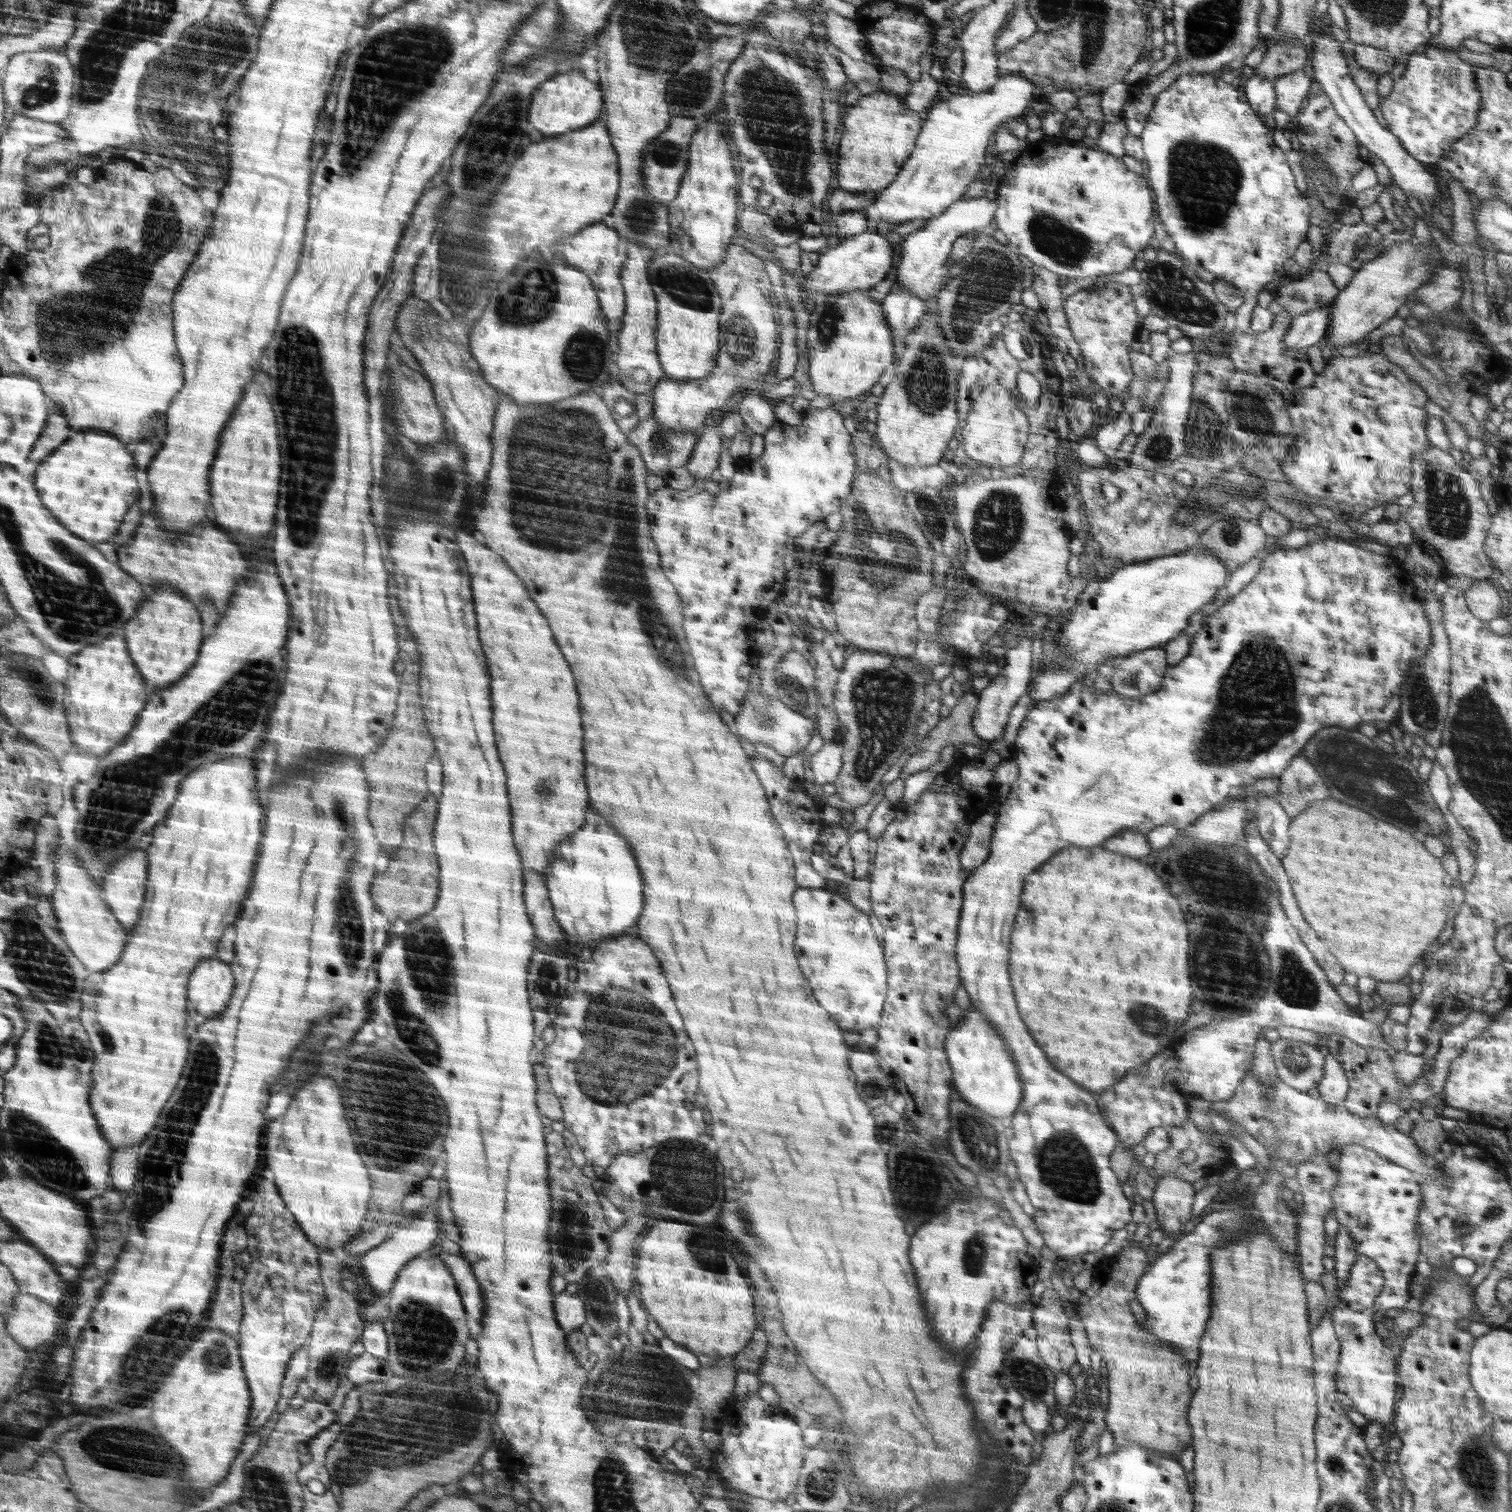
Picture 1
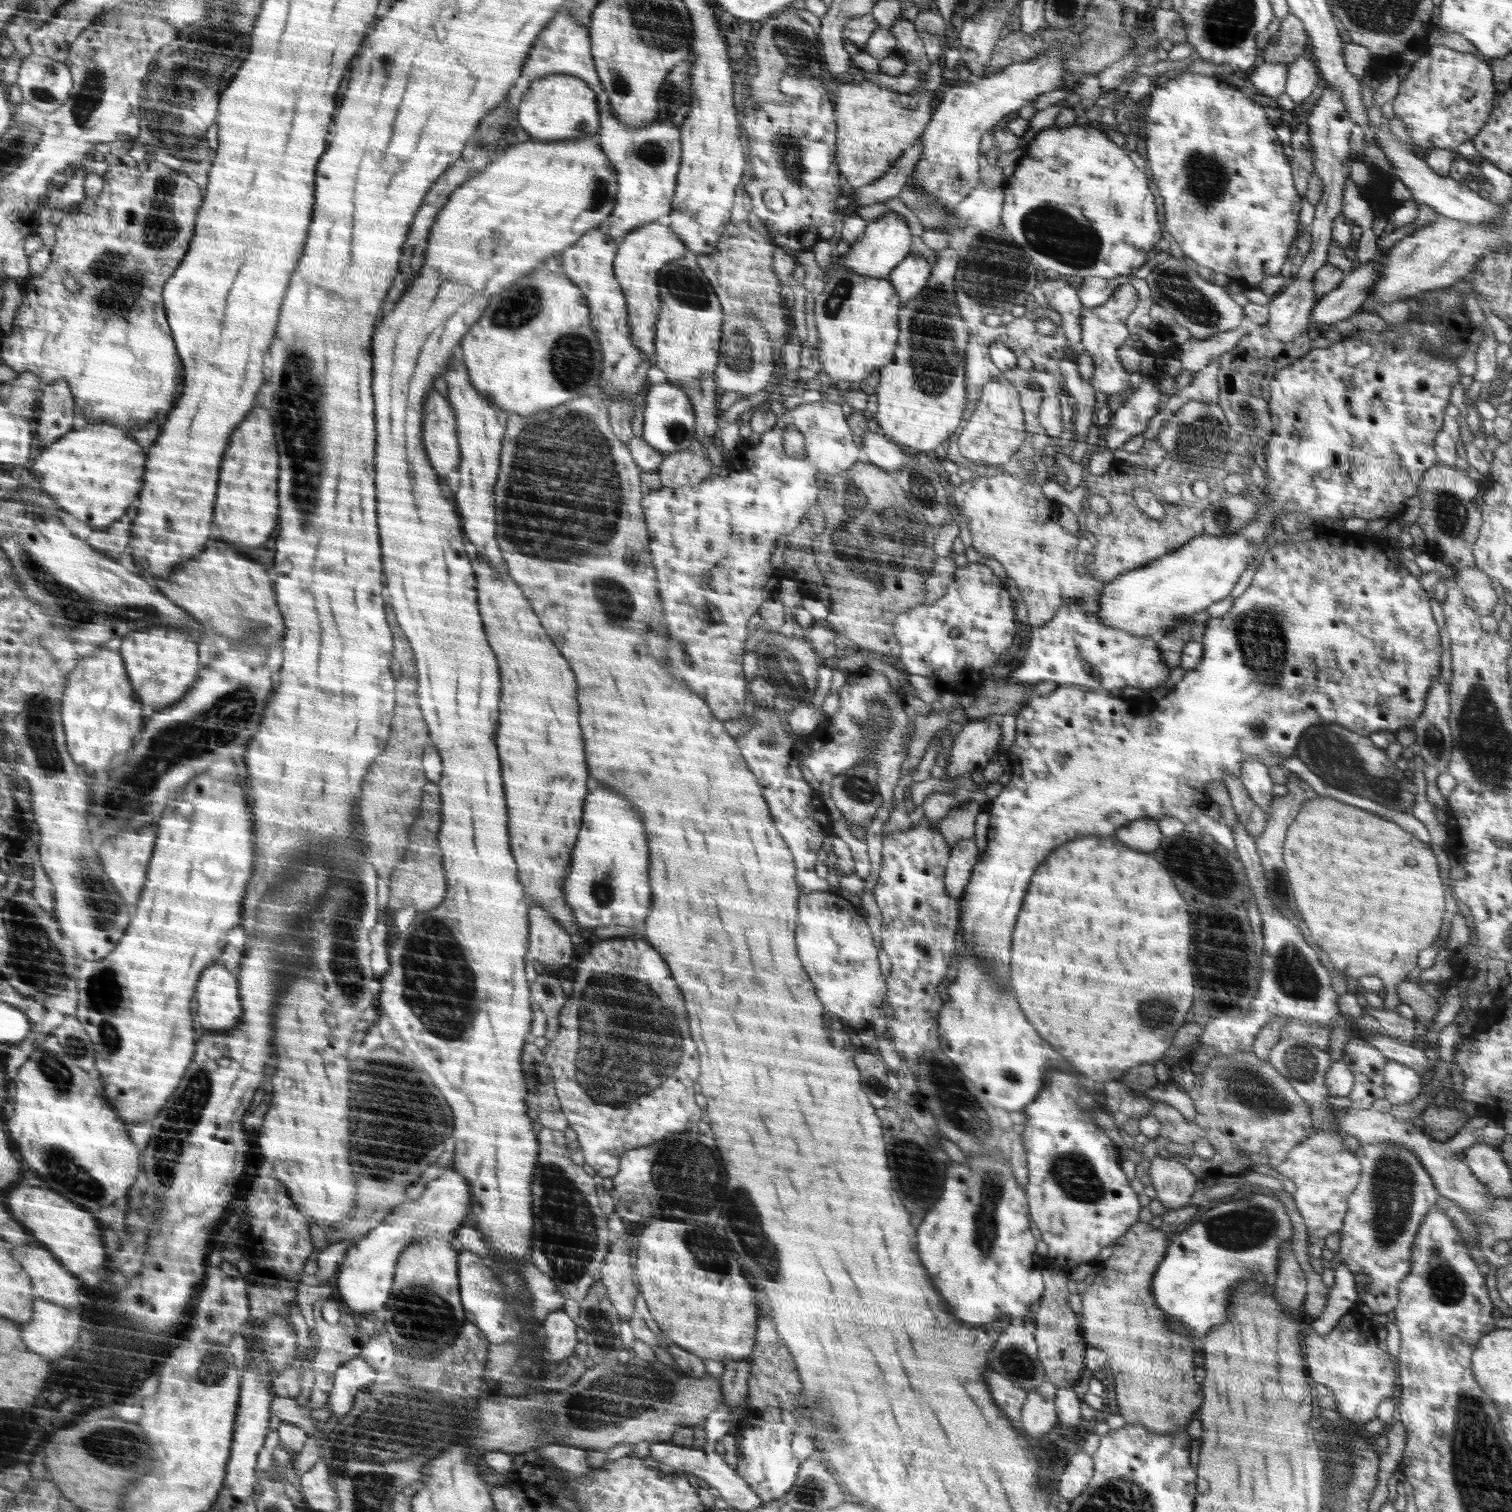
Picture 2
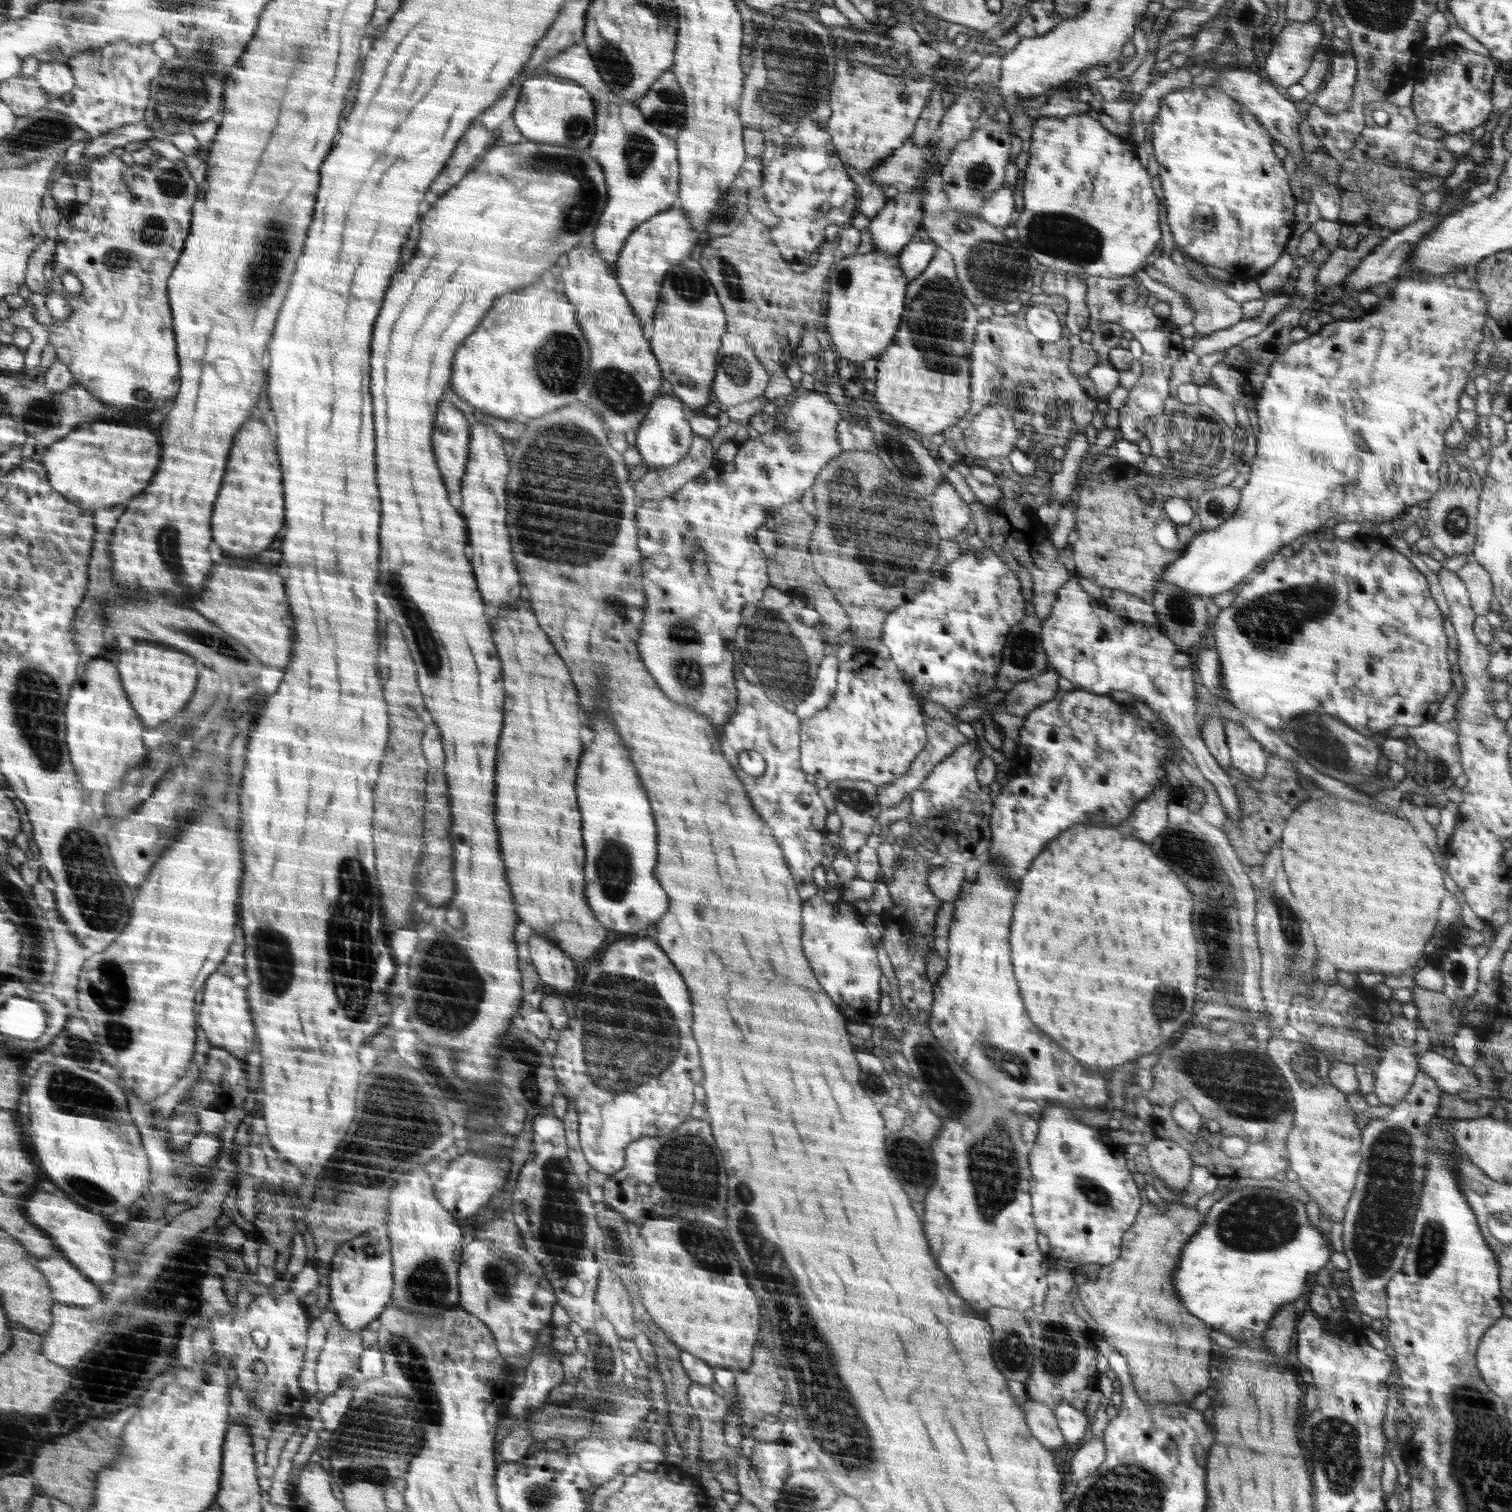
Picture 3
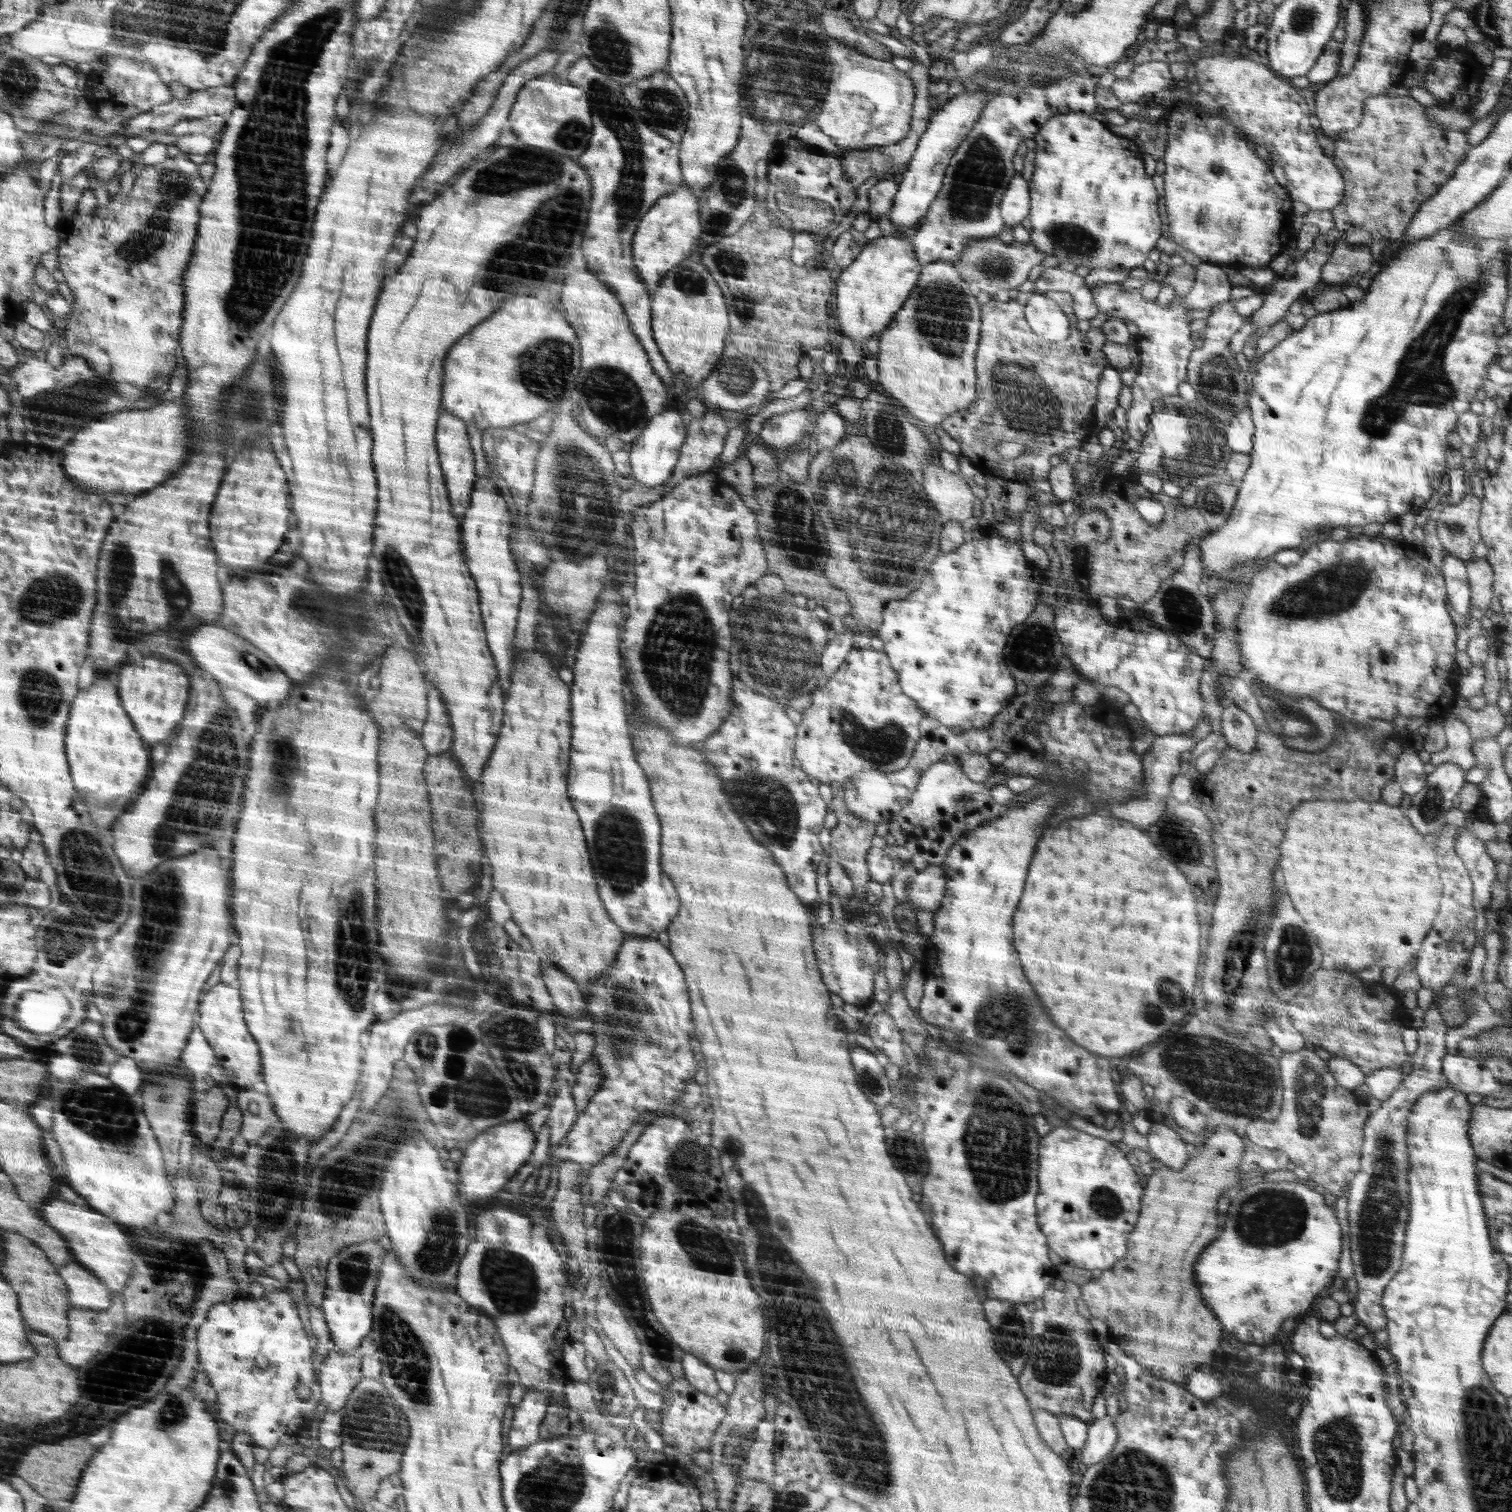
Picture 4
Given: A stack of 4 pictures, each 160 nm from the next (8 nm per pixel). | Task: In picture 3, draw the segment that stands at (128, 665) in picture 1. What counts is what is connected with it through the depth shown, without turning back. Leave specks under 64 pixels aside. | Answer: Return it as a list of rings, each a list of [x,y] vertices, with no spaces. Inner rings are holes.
[[[100,656],[90,659],[88,668],[72,689],[67,730],[73,763],[88,790],[110,792],[130,768],[144,760],[142,722],[138,720],[131,702],[128,702],[117,664]]]

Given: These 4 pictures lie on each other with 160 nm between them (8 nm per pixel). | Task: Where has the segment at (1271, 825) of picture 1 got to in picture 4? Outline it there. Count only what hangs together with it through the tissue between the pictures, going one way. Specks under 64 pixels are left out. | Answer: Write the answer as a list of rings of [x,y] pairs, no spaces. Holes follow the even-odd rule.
[[[1229,700],[1225,701],[1223,707],[1224,711],[1222,711],[1220,724],[1227,746],[1244,754],[1252,752],[1257,743],[1258,726],[1252,721],[1250,715],[1242,709],[1238,709]]]

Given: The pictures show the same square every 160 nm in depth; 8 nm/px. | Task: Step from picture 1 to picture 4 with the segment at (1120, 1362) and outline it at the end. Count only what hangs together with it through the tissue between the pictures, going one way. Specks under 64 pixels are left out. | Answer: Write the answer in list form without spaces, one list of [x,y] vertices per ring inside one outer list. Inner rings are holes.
[[[1223,1124],[1216,1127],[1203,1148],[1197,1151],[1196,1157],[1190,1157],[1184,1168],[1172,1170],[1160,1165],[1147,1177],[1140,1217],[1128,1238],[1128,1251],[1124,1258],[1081,1286],[1081,1299],[1092,1317],[1108,1325],[1108,1338],[1104,1336],[1102,1339],[1116,1342],[1124,1354],[1132,1354],[1132,1358],[1136,1358],[1136,1362],[1146,1370],[1151,1370],[1156,1378],[1168,1379],[1178,1387],[1184,1386],[1187,1376],[1193,1371],[1200,1371],[1200,1366],[1212,1361],[1222,1338],[1227,1337],[1212,1311],[1204,1306],[1205,1302],[1196,1288],[1194,1262],[1204,1246],[1218,1236],[1218,1200],[1223,1195],[1232,1196],[1238,1190],[1242,1172],[1237,1166],[1246,1154],[1242,1137]]]

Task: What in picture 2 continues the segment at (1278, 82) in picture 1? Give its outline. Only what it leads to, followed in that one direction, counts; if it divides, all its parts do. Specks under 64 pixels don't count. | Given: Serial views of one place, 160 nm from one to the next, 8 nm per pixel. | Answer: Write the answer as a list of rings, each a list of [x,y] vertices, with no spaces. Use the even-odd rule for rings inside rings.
[[[1303,53],[1288,67],[1288,78],[1285,92],[1291,97],[1295,106],[1300,106],[1311,98],[1312,91],[1316,88],[1319,70],[1308,55]]]

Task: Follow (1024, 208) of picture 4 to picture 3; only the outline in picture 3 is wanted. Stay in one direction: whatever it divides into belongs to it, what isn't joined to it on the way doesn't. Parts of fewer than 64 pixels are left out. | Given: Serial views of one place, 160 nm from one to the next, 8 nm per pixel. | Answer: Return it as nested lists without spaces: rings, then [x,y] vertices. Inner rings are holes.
[[[1008,187],[995,190],[990,198],[986,198],[983,208],[979,210],[980,219],[994,227],[1006,228],[1014,223],[1017,216],[1014,193]]]

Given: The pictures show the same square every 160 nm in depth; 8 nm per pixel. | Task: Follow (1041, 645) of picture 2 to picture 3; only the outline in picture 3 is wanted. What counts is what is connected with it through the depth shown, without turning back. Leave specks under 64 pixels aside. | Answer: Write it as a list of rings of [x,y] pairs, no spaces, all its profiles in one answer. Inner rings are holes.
[[[1077,575],[1057,591],[1050,616],[1043,622],[1041,641],[1048,670],[1055,670],[1059,676],[1070,680],[1074,688],[1098,695],[1123,690],[1138,697],[1138,706],[1145,715],[1164,724],[1172,737],[1182,744],[1191,763],[1214,785],[1227,818],[1239,822],[1241,808],[1234,783],[1210,754],[1196,723],[1198,695],[1195,686],[1199,680],[1194,657],[1177,650],[1174,642],[1159,629],[1110,612],[1100,600],[1080,587]]]

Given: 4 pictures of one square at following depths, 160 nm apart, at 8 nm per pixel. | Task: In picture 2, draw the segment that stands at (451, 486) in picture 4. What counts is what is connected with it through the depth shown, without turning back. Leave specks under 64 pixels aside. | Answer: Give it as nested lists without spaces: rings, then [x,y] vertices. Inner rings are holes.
[[[436,389],[428,391],[423,404],[423,445],[440,477],[452,472],[462,460],[455,411]]]

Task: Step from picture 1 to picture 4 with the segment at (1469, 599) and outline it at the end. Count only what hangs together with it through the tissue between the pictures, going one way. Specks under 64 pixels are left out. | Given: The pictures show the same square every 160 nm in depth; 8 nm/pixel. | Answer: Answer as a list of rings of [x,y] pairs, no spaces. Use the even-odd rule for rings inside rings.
[[[1485,558],[1463,561],[1467,568],[1467,581],[1471,590],[1470,616],[1480,619],[1490,608],[1493,595],[1494,573],[1491,564]]]

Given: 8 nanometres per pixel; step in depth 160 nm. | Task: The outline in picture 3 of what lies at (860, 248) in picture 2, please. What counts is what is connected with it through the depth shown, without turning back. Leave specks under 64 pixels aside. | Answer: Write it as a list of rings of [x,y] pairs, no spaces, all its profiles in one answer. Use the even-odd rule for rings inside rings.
[[[899,192],[886,201],[867,230],[874,241],[874,252],[896,257],[910,244],[912,234],[923,224],[923,203],[917,192]]]

